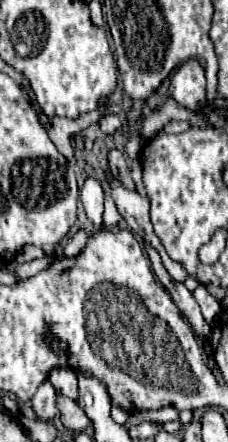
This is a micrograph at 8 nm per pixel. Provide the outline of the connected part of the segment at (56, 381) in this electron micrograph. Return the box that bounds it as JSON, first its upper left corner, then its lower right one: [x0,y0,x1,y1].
[48,368,78,398]

